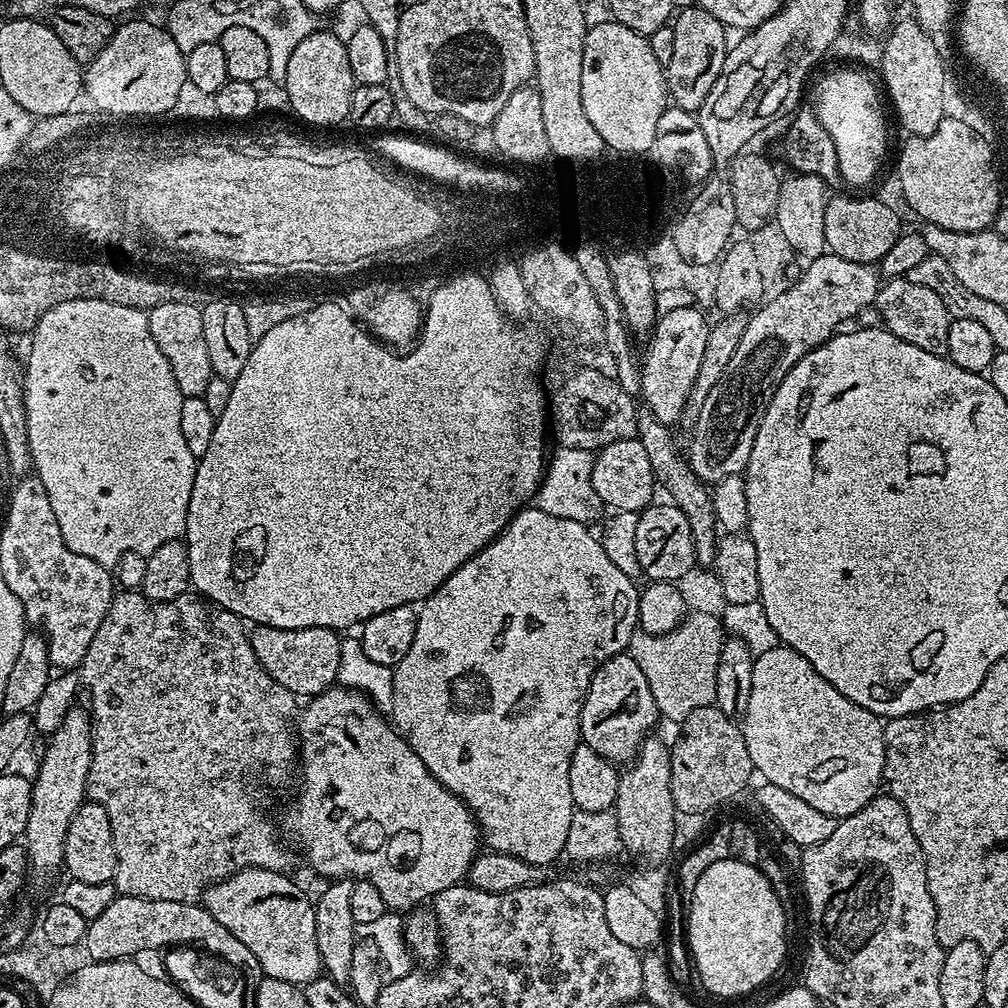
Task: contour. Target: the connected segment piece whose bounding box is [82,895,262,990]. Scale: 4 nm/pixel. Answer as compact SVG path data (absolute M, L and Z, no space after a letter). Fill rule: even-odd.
M117 895L116 900L110 902L110 906L106 906L106 910L102 910L102 914L98 914L98 918L88 921L88 929L82 945L87 953L87 959L92 962L98 960L127 960L139 957L139 952L152 952L155 948L168 950L173 946L199 946L204 951L219 957L236 968L244 979L248 990L255 990L260 985L262 973L258 958L254 958L254 954L250 954L249 948L243 942L238 942L238 938L234 938L234 934L230 934L230 930L226 930L226 926L221 926L214 918L214 914L210 914L210 910L206 910L203 903L200 902L194 904L158 902L146 898Z

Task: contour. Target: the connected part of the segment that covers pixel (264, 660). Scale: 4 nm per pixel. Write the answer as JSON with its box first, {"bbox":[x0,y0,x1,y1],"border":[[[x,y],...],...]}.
{"bbox":[248,624,341,698],"border":[[[265,624],[255,625],[248,637],[250,646],[254,650],[254,658],[258,658],[262,670],[266,670],[266,674],[270,674],[270,678],[274,678],[274,682],[278,682],[278,686],[286,686],[286,690],[290,690],[293,696],[297,698],[321,696],[328,688],[336,684],[338,678],[338,650],[340,649],[341,639],[341,633],[330,628],[286,630],[285,628],[266,626]]]}

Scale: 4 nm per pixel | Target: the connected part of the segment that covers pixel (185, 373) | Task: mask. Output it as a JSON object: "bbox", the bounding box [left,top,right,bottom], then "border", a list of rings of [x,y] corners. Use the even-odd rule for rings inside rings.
{"bbox":[147,302,213,397],"border":[[[162,302],[162,306],[147,309],[150,334],[158,342],[158,350],[162,350],[166,362],[170,362],[174,382],[178,382],[178,390],[185,397],[203,396],[213,375],[200,309],[201,305],[196,302]]]}

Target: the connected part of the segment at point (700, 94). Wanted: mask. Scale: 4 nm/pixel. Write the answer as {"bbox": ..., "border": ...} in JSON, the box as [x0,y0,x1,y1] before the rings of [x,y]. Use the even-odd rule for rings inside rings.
{"bbox":[666,6,730,113],"border":[[[689,6],[675,13],[670,27],[674,30],[674,55],[666,65],[666,83],[671,103],[687,112],[697,113],[722,73],[730,49],[729,29],[714,14]]]}

